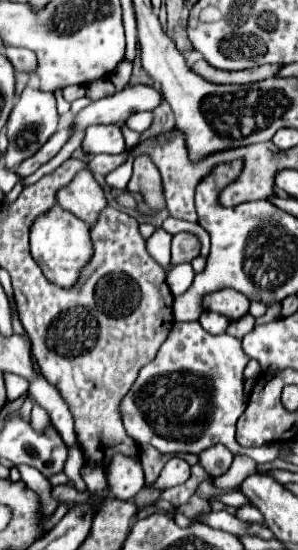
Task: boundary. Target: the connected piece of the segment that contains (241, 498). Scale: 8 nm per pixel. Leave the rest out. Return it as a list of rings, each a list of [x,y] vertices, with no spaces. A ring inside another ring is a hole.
[[[229,491],[229,493],[219,495],[219,497],[215,497],[215,499],[223,501],[225,505],[233,505],[233,507],[243,507],[243,505],[249,503],[249,499],[247,499],[241,491]]]

